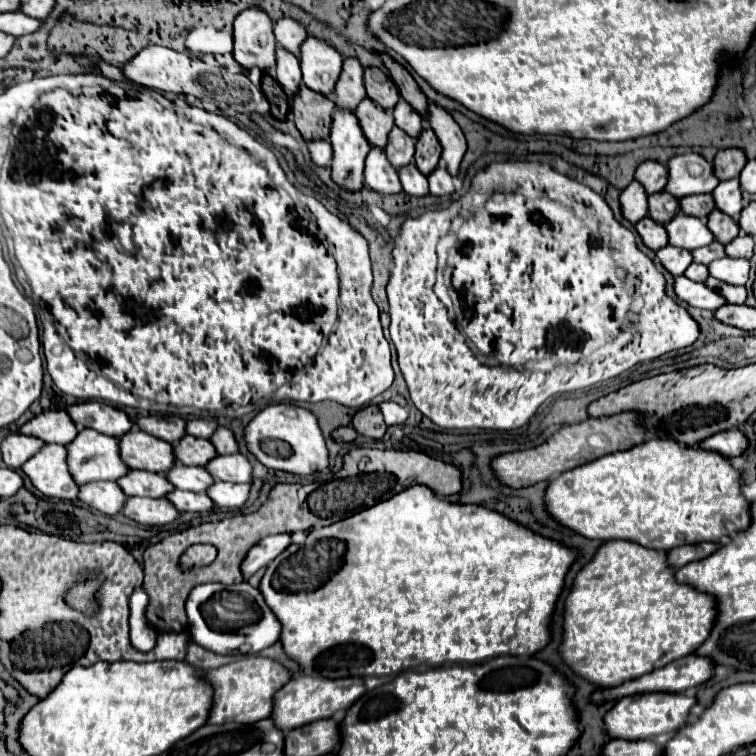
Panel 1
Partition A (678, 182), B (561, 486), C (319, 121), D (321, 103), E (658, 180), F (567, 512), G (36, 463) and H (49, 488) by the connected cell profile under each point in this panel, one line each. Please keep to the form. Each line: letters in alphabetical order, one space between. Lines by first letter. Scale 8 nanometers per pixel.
A
B F
C D
E
G H

